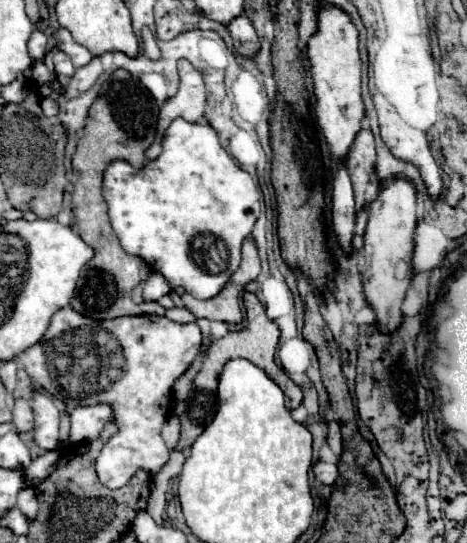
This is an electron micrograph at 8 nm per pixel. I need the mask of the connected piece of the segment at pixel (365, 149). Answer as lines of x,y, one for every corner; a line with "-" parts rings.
369,129
359,131
349,151
347,167
353,183
353,193
355,193
355,209
361,211
367,205
365,189
369,185
369,175
375,169
375,143
373,143
373,133

